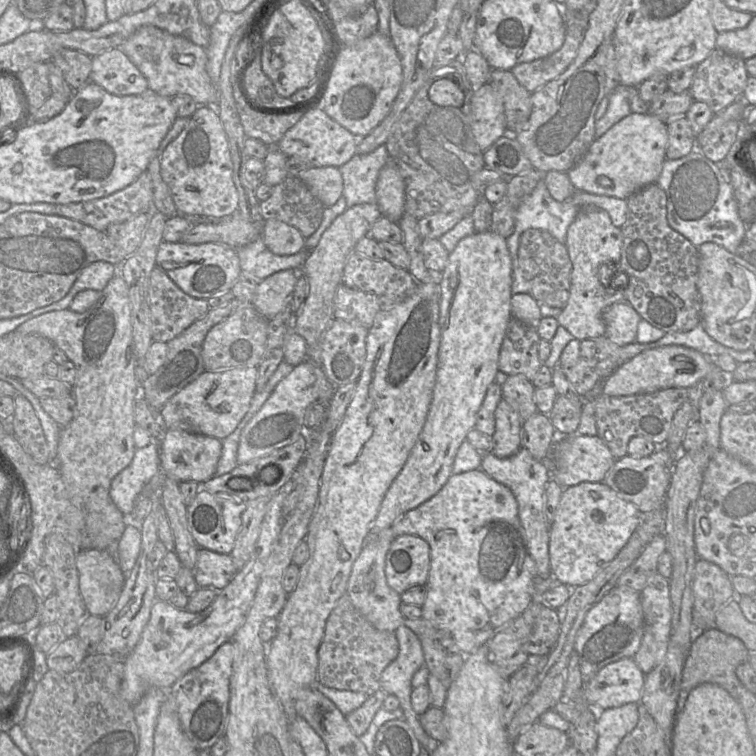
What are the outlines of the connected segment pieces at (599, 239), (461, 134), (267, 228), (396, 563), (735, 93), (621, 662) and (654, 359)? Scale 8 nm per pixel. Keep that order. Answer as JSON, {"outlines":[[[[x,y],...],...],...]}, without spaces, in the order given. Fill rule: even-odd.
{"outlines":[[[[596,206],[580,210],[568,227],[565,245],[572,262],[570,293],[566,305],[556,319],[575,339],[605,336],[603,311],[614,303],[625,301],[624,289],[627,287],[628,278],[620,264],[622,244],[621,229],[613,225],[607,211]],[[606,261],[613,262],[615,266],[609,288],[604,287],[599,279],[599,267]]],[[[430,78],[419,89],[415,97],[402,113],[390,134],[386,146],[390,159],[396,162],[405,181],[405,212],[416,219],[438,212],[459,212],[464,217],[472,214],[482,194],[473,184],[474,175],[485,167],[484,152],[480,149],[471,130],[471,100],[473,91],[468,91],[463,84],[465,100],[461,107],[442,107],[429,99],[429,88],[434,81],[442,78]]],[[[266,220],[262,226],[266,247],[279,256],[293,255],[305,248],[306,238],[295,227],[279,220]]],[[[400,535],[386,555],[385,575],[388,585],[398,594],[427,584],[430,570],[430,548],[418,535]]],[[[715,49],[703,62],[696,66],[689,93],[694,101],[706,103],[716,114],[743,95],[748,77],[749,74],[743,59]]],[[[621,658],[605,665],[584,684],[582,698],[595,710],[640,703],[645,676],[634,658]]],[[[679,345],[644,350],[619,366],[603,383],[602,393],[611,397],[649,394],[668,388],[689,389],[712,369],[712,361],[702,353]]]]}

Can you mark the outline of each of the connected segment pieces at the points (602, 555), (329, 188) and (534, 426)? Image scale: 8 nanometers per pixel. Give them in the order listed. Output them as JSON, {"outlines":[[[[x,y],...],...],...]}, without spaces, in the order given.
{"outlines":[[[[582,482],[564,488],[550,525],[551,575],[570,588],[589,582],[616,558],[641,523],[642,515],[633,503],[619,497],[602,482]]],[[[311,167],[297,177],[307,184],[324,207],[333,206],[343,195],[343,177],[339,167]]],[[[536,412],[522,424],[521,448],[529,451],[532,457],[543,461],[554,442],[554,427],[548,415]]]]}

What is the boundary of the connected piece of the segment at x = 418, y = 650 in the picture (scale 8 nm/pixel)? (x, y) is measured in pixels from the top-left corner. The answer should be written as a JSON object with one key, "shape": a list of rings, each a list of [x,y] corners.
{"shape":[[[404,625],[397,628],[394,634],[399,644],[399,653],[397,658],[382,672],[380,676],[380,690],[384,690],[386,693],[394,695],[399,699],[400,708],[404,712],[404,720],[412,728],[423,750],[426,751],[427,754],[431,754],[438,744],[425,732],[419,721],[419,715],[414,712],[411,704],[411,693],[414,689],[411,684],[412,678],[425,664],[422,644],[417,635],[409,627]]]}

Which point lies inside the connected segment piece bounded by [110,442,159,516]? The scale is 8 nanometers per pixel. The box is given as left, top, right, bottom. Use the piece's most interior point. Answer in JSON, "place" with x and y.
{"place":[126,488]}

